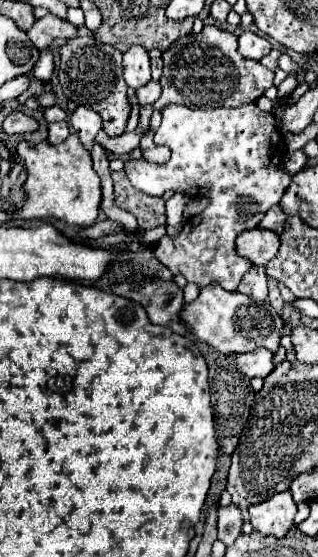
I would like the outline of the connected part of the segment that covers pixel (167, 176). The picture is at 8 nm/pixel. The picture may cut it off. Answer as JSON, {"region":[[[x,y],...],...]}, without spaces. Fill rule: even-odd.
{"region":[[[255,103],[241,105],[237,109],[213,109],[213,111],[201,111],[201,109],[189,109],[185,105],[169,105],[163,109],[163,121],[161,127],[155,132],[153,141],[157,145],[171,149],[171,159],[163,165],[149,163],[147,159],[127,159],[125,161],[125,173],[135,189],[147,193],[147,195],[161,197],[166,191],[183,192],[190,197],[197,195],[207,197],[209,205],[201,215],[187,221],[183,231],[175,241],[169,237],[159,239],[159,245],[155,249],[155,257],[173,273],[181,273],[187,277],[189,283],[195,283],[199,287],[209,285],[211,281],[217,281],[223,289],[235,291],[245,271],[249,271],[253,265],[239,257],[235,253],[235,237],[245,229],[255,229],[261,223],[261,217],[281,201],[285,189],[289,187],[291,173],[285,169],[285,139],[281,131],[275,125],[273,113],[263,113]]]}

